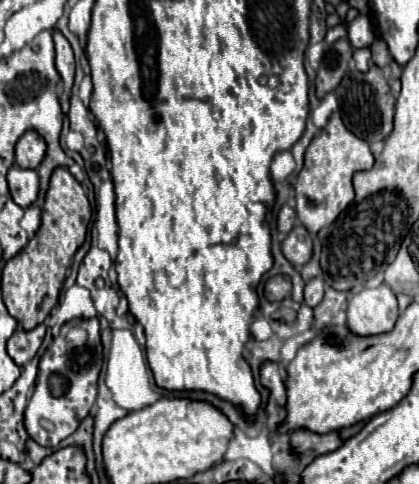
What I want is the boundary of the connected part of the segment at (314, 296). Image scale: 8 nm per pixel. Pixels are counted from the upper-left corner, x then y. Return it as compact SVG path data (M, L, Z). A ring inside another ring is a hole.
M313 278L305 284L305 300L307 306L317 306L323 300L323 280L321 278Z

